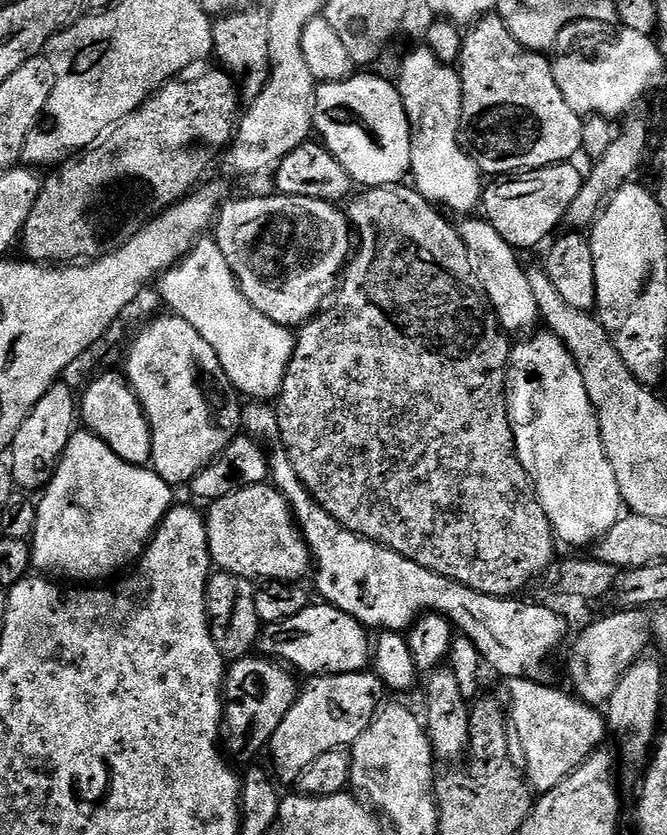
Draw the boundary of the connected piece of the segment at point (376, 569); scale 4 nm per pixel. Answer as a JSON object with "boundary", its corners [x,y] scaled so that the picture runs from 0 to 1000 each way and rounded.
{"boundary":[[[430,545],[409,550],[405,556],[405,575],[427,594],[432,595],[441,617],[451,628],[456,646],[471,667],[471,690],[474,685],[474,704],[480,708],[478,717],[487,723],[498,723],[525,735],[541,747],[561,754],[610,758],[631,738],[642,734],[658,734],[675,743],[697,763],[708,765],[720,784],[726,787],[730,799],[751,805],[756,812],[798,812],[804,804],[832,783],[852,757],[852,747],[828,728],[816,723],[790,723],[786,716],[736,714],[727,709],[714,709],[685,695],[661,690],[652,680],[640,674],[628,675],[628,669],[606,666],[601,661],[562,647],[550,647],[546,642],[525,636],[507,626],[480,604],[474,602],[466,589],[450,578],[444,560]]]}

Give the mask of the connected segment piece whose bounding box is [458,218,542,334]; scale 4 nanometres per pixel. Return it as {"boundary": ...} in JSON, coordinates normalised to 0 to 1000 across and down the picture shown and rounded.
{"boundary":[[[696,261],[691,262],[696,265],[688,265],[690,283],[702,291],[703,301],[717,308],[718,315],[729,327],[732,351],[738,357],[738,364],[744,368],[751,387],[768,400],[786,396],[790,399],[793,395],[802,394],[805,392],[802,388],[811,387],[813,380],[807,357],[801,357],[801,343],[792,332],[793,322],[780,317],[778,304],[781,305],[781,303],[763,287],[753,285],[753,280],[747,280],[747,275],[741,275],[741,271],[733,268],[730,262],[708,262],[714,261]]]}

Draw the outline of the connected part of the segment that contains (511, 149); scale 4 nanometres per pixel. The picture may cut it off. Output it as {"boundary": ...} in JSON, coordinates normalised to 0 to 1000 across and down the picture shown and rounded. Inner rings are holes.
{"boundary":[[[733,17],[712,25],[705,37],[696,44],[696,66],[687,85],[697,109],[696,144],[708,147],[708,163],[721,177],[717,194],[724,205],[733,212],[750,213],[757,208],[844,196],[864,189],[858,187],[868,188],[876,175],[876,144],[871,135],[849,122],[843,108],[837,108],[829,73],[790,57],[765,37],[754,18]]]}

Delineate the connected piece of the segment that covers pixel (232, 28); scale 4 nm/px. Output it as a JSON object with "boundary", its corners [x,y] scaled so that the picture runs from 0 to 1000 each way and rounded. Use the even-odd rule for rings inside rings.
{"boundary":[[[367,8],[364,12],[343,14],[322,25],[318,47],[322,66],[328,67],[343,91],[354,97],[357,109],[367,121],[385,120],[399,108],[402,95],[411,80],[409,23],[400,13],[390,10]]]}

